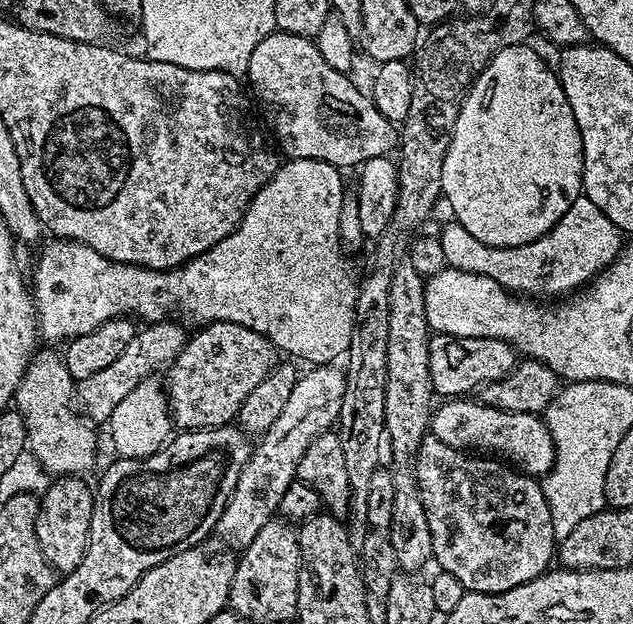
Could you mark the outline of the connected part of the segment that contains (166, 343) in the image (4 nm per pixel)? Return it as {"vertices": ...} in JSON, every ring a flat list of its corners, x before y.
{"vertices":[[170,318,156,320,139,327,134,333,132,342,124,346,116,362,111,362,105,370,99,370,97,374,91,374,89,378,77,381,76,400,84,409,85,419,98,426,105,425,112,418,112,412,116,406,132,393,140,382,159,373,158,370,162,366,164,368,174,363,180,350,186,345,187,339,187,329]]}

